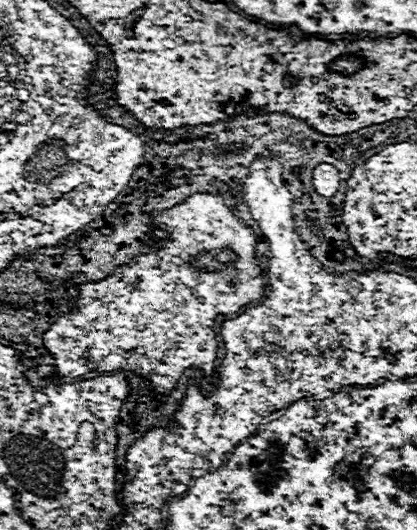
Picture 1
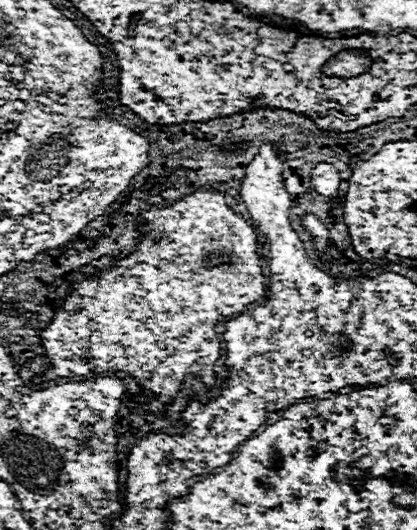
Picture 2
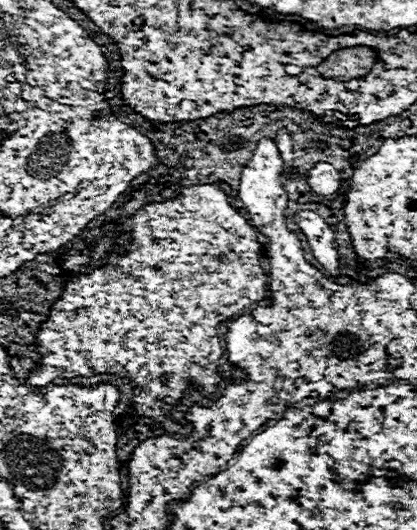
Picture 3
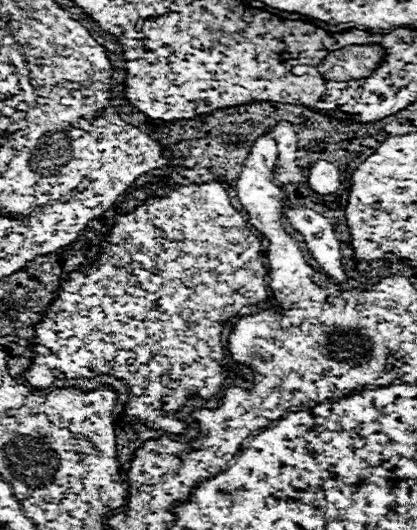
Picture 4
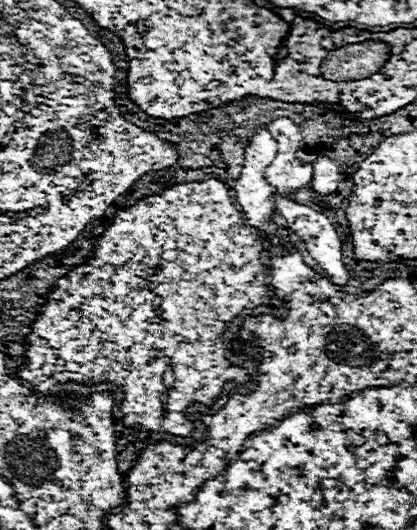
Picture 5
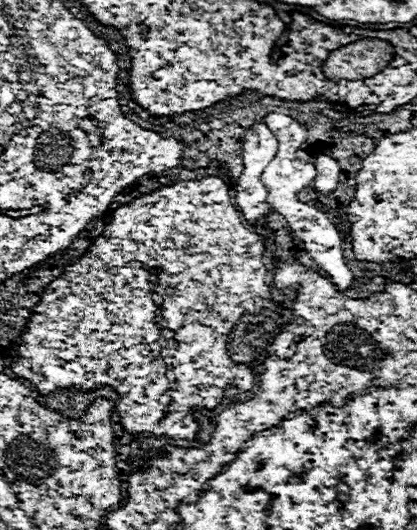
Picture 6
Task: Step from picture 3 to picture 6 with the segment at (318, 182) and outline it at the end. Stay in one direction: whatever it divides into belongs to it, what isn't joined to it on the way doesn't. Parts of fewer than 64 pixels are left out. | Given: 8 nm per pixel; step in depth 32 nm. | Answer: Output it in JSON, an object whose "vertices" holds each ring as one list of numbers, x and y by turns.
{"vertices":[[320,154,316,156,314,160,314,166,316,166,316,178,314,178,314,188,318,192,332,192,336,190,338,182,340,182,340,166,334,158,326,156,326,154]]}

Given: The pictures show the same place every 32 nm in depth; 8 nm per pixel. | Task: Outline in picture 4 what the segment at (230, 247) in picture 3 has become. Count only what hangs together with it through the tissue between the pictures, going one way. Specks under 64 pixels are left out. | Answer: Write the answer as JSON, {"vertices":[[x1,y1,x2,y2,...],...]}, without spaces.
{"vertices":[[212,180,206,184,188,184,188,186,176,186,162,198,150,198,136,206,128,214,118,214,114,226,106,234,106,242,102,242,100,258,92,266,84,266,76,272,70,272,66,280,60,280,60,290,54,296,54,302,46,308,46,314,42,322,36,326,36,334,32,338,32,364,24,370,26,382,30,382,36,390,48,390,54,380,68,380,68,378,96,378,96,376,110,376,120,380,128,388,128,402,124,404,124,418,126,422,140,422,146,428,152,430,164,430,170,434,184,434,190,426,182,422,176,412,184,408,186,400,192,396,198,396,200,400,210,400,214,394,220,392,222,382,228,376,236,376,236,370,228,370,224,364,224,344,220,338,220,330,224,328,224,322,230,322,244,306,256,306,260,302,266,302,268,298,268,284,264,282,268,278,268,270,260,262,260,246,250,246,256,240,256,236,248,228,240,228,240,214,230,204,230,196,226,188]]}

